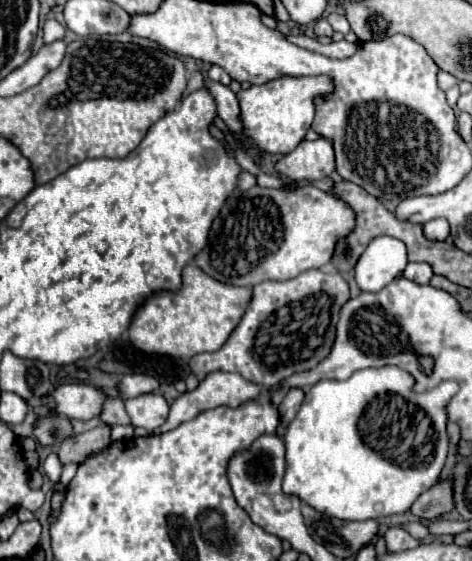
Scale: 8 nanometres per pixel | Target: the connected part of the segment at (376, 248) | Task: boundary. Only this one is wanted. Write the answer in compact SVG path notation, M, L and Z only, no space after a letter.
M377 236L369 242L355 266L355 280L365 292L379 292L397 278L407 264L407 246L393 236Z

